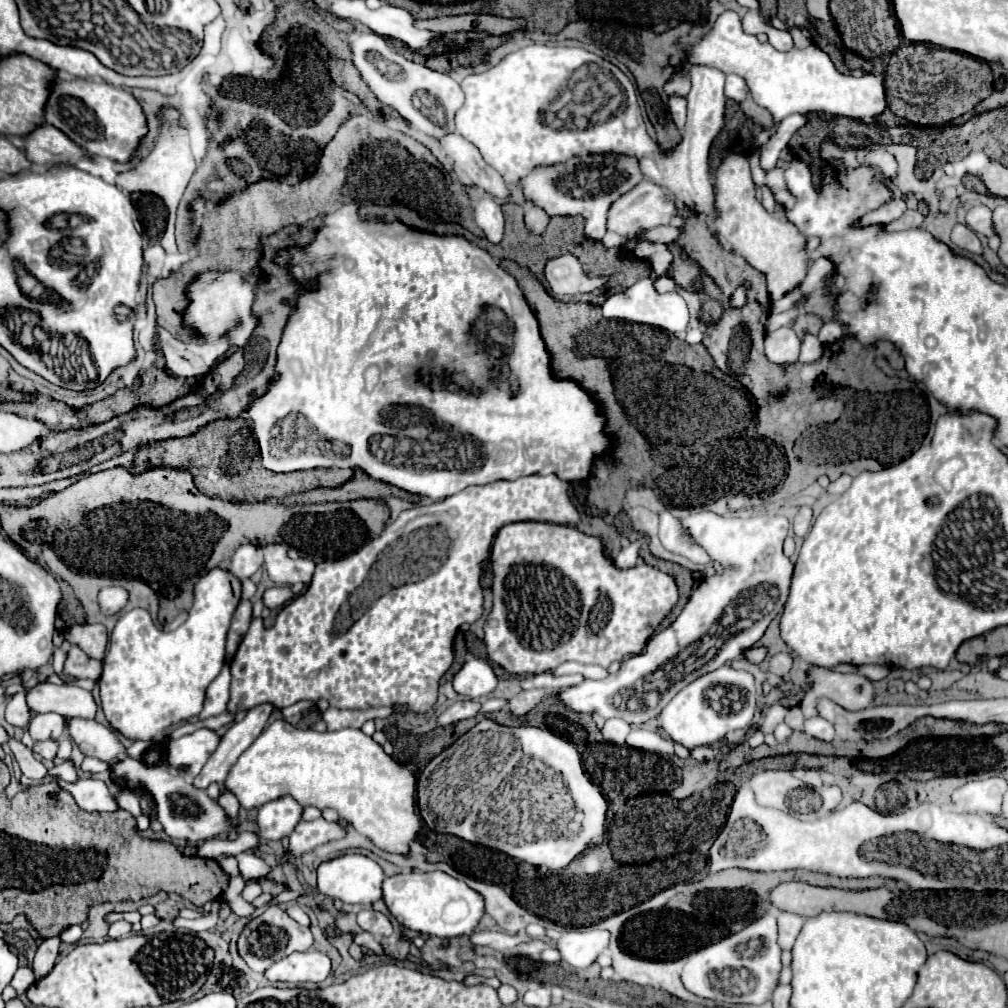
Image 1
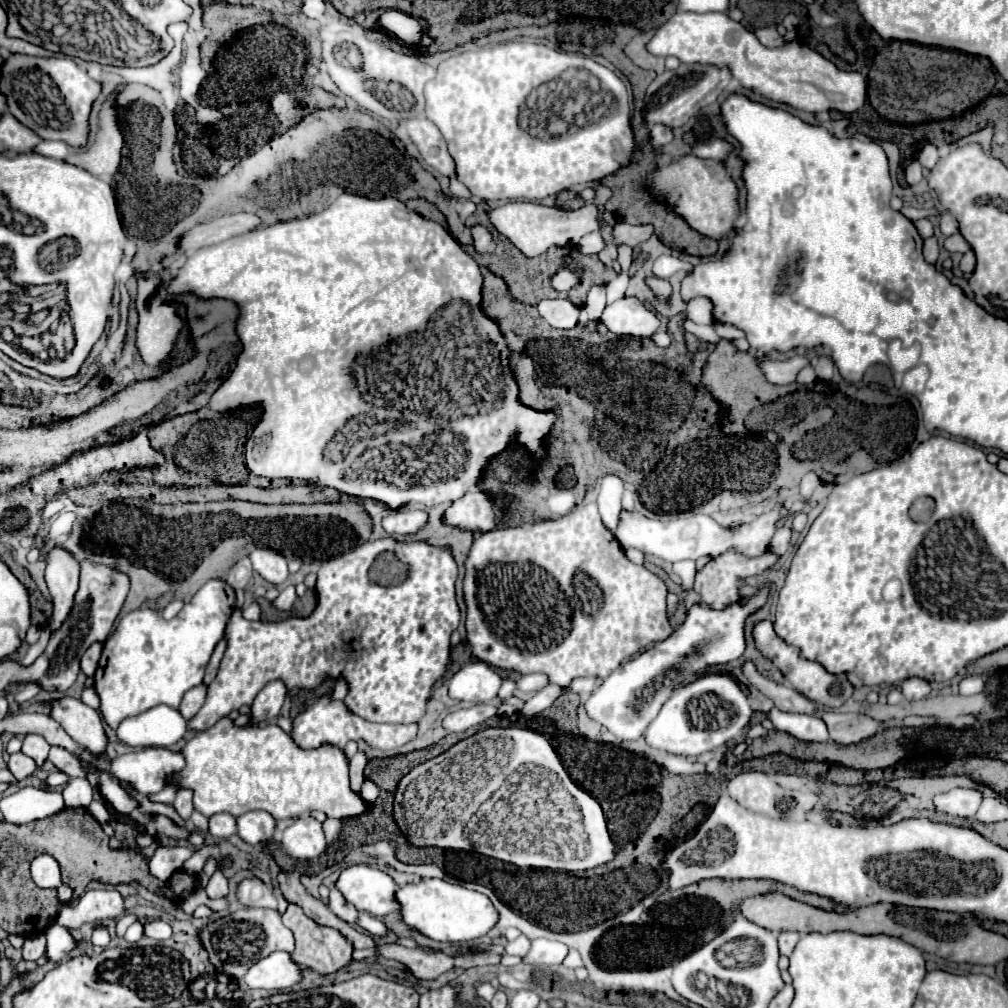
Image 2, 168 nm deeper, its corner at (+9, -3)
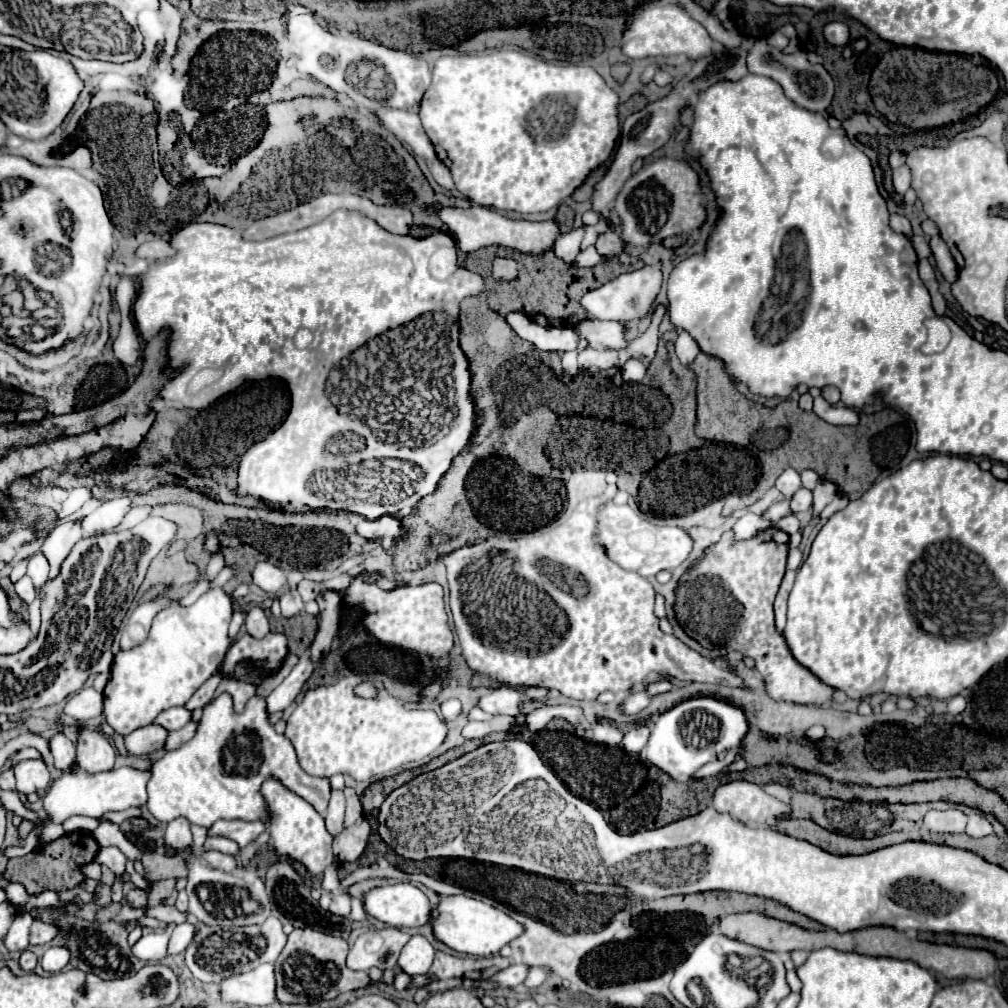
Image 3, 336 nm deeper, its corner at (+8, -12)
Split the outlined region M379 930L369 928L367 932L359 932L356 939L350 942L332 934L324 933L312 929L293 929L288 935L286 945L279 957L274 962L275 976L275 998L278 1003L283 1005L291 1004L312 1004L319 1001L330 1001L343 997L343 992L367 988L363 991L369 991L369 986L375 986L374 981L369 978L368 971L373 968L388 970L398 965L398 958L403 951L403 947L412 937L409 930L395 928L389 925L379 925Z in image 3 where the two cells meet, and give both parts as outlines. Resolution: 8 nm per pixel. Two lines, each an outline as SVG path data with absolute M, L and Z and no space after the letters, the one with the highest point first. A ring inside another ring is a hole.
M379 925L379 930L369 928L367 932L359 932L356 939L351 942L351 947L346 958L346 965L355 971L369 971L373 968L388 970L398 965L398 958L403 947L412 937L409 930L395 928L389 925Z
M293 929L288 935L286 945L279 957L274 962L275 976L275 998L278 1003L283 1005L291 1004L312 1004L319 1001L330 1001L343 997L343 992L351 992L351 990L359 990L359 988L367 988L363 991L369 991L369 986L375 986L374 981L369 978L368 971L351 970L346 965L346 958L351 947L349 941L332 936L332 934L324 933L312 929Z

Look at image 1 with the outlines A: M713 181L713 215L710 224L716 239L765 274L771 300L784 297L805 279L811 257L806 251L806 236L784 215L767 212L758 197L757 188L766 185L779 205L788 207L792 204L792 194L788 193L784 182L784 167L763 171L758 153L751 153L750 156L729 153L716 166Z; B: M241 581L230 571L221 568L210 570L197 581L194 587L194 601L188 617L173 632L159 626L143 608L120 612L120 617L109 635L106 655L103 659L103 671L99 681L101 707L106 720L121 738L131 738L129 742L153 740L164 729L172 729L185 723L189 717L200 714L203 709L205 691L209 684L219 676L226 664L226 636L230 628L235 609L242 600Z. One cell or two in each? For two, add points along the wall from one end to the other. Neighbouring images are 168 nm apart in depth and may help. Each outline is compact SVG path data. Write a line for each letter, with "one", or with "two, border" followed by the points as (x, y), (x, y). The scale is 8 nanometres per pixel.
A: two, border (749, 156), (751, 177), (757, 187)
B: one

